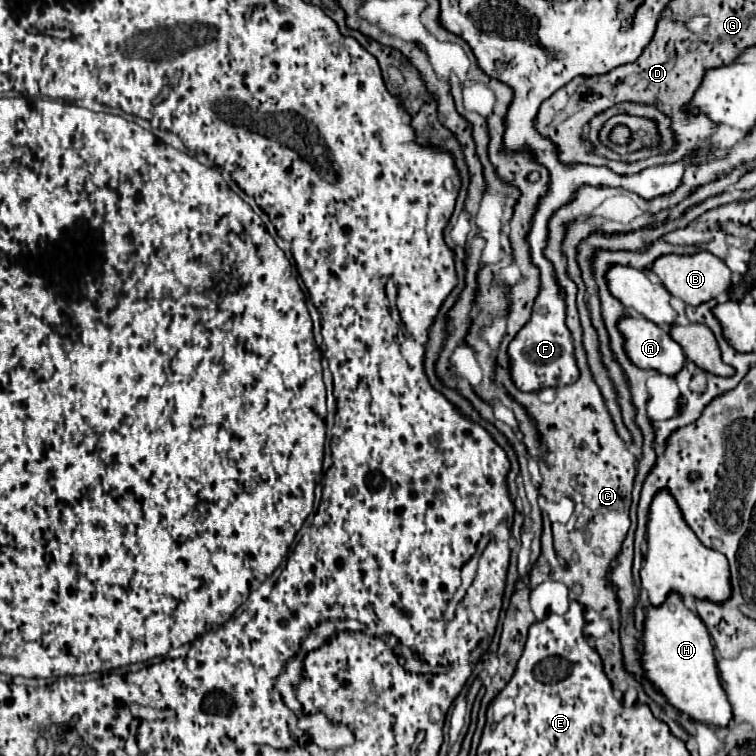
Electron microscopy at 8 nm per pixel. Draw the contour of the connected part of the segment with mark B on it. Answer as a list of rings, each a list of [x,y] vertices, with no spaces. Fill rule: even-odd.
[[[699,251],[693,255],[675,255],[675,253],[661,255],[651,263],[649,269],[661,279],[661,283],[665,285],[665,289],[671,295],[683,299],[687,305],[699,305],[721,293],[727,293],[727,289],[731,285],[729,267],[709,251]]]

